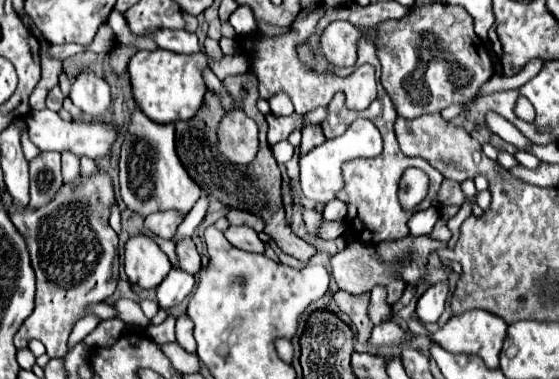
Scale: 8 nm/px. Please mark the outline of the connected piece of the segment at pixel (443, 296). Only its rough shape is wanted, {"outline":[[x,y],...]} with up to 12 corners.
{"outline":[[449,281],[431,285],[417,301],[421,323],[435,323],[449,301]]}

